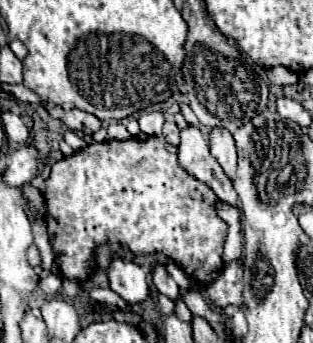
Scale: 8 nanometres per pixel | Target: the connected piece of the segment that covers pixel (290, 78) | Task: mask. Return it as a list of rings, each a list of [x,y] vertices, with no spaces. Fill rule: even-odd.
[[[285,66],[269,68],[269,70],[267,70],[267,76],[269,76],[269,82],[271,82],[271,84],[279,84],[279,86],[295,84],[295,82],[297,82],[297,74],[291,72],[291,70],[285,68]]]

